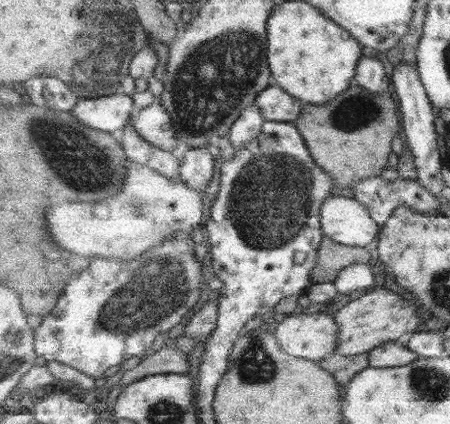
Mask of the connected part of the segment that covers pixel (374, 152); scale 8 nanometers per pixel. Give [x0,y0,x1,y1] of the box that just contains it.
[294,83,403,194]

